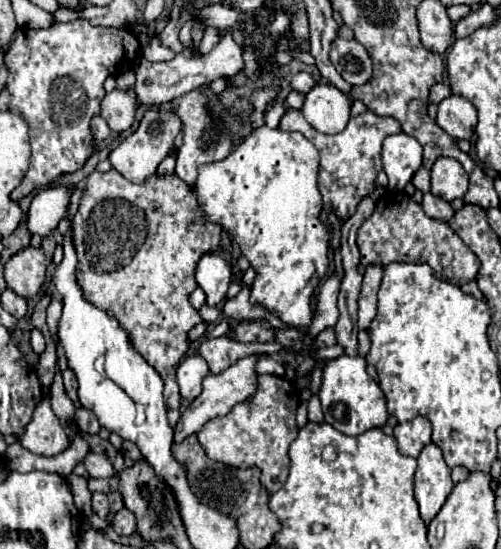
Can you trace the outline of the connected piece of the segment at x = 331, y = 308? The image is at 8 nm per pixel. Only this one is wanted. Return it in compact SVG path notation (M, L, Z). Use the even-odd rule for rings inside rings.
M330 276L324 280L320 296L318 296L318 304L316 304L316 314L314 314L314 322L310 326L310 338L316 338L318 332L332 328L338 322L338 308L336 308L336 298L338 298L338 290L340 290L340 278L338 276Z

